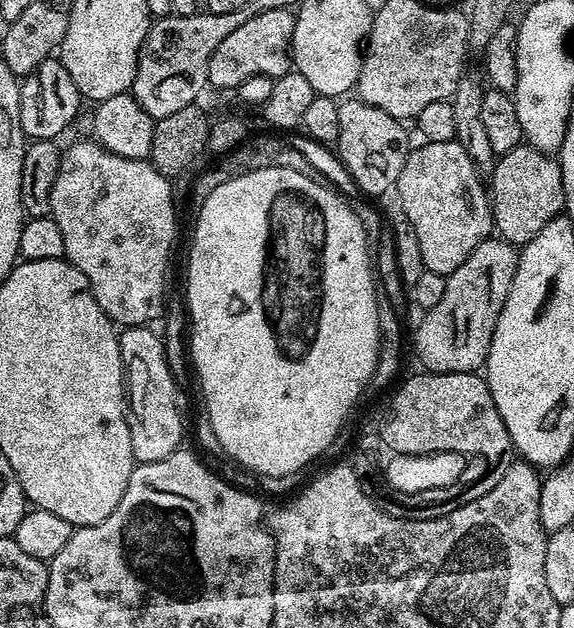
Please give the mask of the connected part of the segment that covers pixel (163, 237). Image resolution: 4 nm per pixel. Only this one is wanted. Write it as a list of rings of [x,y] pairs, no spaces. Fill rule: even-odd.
[[[96,141],[89,143],[73,143],[68,148],[64,148],[59,165],[59,173],[55,177],[55,185],[51,189],[51,205],[49,215],[59,225],[59,230],[63,233],[63,245],[65,246],[65,258],[87,277],[91,293],[95,301],[99,301],[99,309],[107,313],[107,317],[112,319],[114,324],[122,328],[141,327],[152,324],[152,319],[160,320],[163,315],[163,308],[166,306],[165,299],[165,274],[169,271],[169,254],[173,251],[173,242],[177,239],[177,211],[173,208],[173,187],[170,180],[163,174],[156,171],[149,159],[128,159],[119,157],[111,153],[106,147],[102,147]]]

